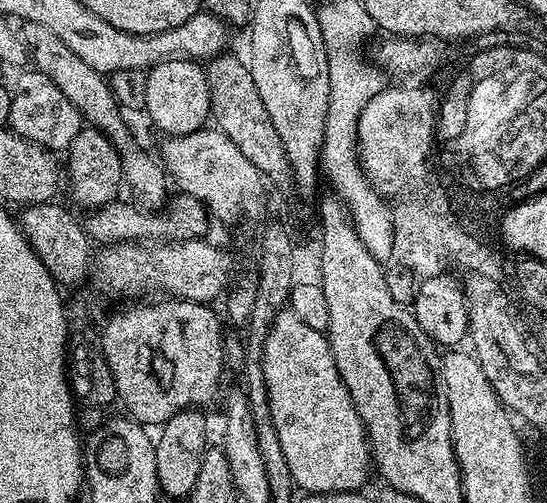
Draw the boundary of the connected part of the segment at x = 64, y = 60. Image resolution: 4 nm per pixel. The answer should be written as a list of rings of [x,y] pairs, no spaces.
[[[24,20],[21,24],[21,34],[27,41],[34,67],[41,73],[49,76],[61,89],[61,92],[73,102],[80,111],[82,119],[90,126],[98,129],[103,135],[110,138],[122,155],[123,177],[126,187],[131,188],[142,205],[149,208],[159,208],[164,205],[167,192],[168,177],[162,165],[149,158],[143,151],[135,148],[133,136],[123,118],[124,113],[116,102],[108,79],[100,72],[86,65],[63,39],[58,38],[53,30],[32,20]]]

